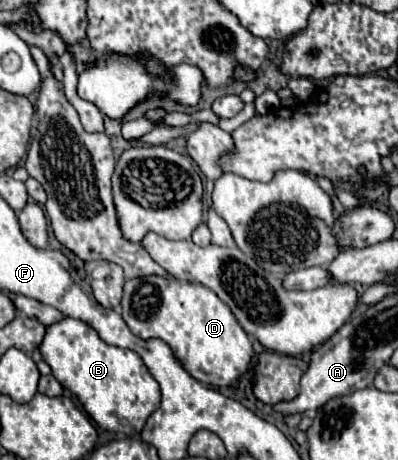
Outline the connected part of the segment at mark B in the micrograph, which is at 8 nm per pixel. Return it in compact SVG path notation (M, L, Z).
M62 318L46 326L40 354L52 368L56 380L78 396L90 418L104 430L136 436L148 416L160 406L158 382L152 378L142 358L132 350L106 344L88 322Z

